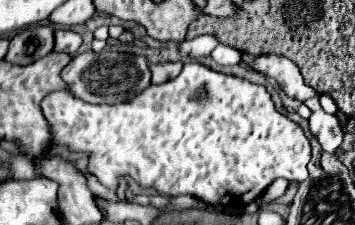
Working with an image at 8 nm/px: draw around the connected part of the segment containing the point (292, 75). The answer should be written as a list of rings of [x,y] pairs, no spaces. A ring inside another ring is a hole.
[[[260,55],[252,61],[250,67],[268,79],[274,79],[288,97],[294,97],[300,101],[306,101],[310,97],[318,97],[318,93],[304,83],[298,65],[292,63],[288,57]]]

